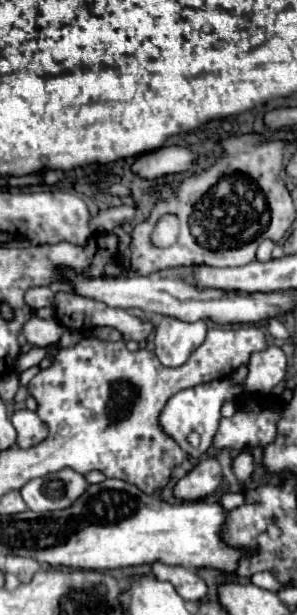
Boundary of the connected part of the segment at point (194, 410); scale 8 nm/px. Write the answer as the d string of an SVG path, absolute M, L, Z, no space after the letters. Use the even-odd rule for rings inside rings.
M229 378L225 380L213 380L213 382L207 382L207 384L199 384L199 386L193 386L193 388L187 388L187 390L181 390L177 394L173 394L167 404L163 406L163 412L159 416L159 426L163 428L163 432L167 436L171 436L189 456L193 458L199 458L207 452L207 448L211 446L213 442L213 436L217 432L217 426L219 426L219 420L221 420L221 406L225 400L237 400L239 396L243 394L243 386L235 386ZM191 432L197 432L199 434L199 446L191 446L187 436Z

